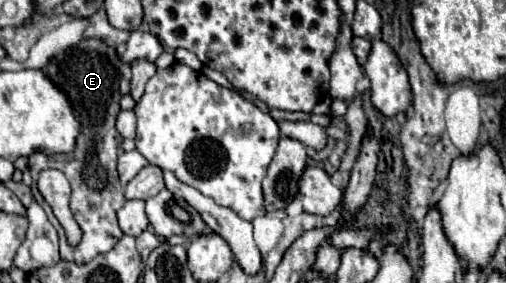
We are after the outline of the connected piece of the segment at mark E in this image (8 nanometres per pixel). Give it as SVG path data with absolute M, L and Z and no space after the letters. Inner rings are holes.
M82 38L76 46L54 56L50 60L50 64L44 68L46 76L54 82L54 86L68 96L72 110L74 110L78 122L82 124L82 130L78 134L74 152L70 152L66 156L60 156L60 154L48 156L48 154L36 152L30 156L30 172L34 178L32 194L34 194L36 202L44 208L52 226L58 230L60 258L76 262L76 264L86 264L92 258L96 258L98 254L112 250L116 246L116 242L120 240L120 236L124 234L116 220L116 212L120 210L120 204L124 204L124 192L122 192L118 172L116 172L116 150L122 140L116 130L116 118L120 114L120 98L122 98L120 64L122 64L122 60L118 58L116 48L112 44L108 44L100 38ZM44 168L58 168L70 180L70 186L72 186L70 210L72 210L76 222L80 224L80 228L84 230L84 238L82 238L80 246L76 246L76 248L72 248L66 242L60 222L52 214L50 204L42 198L42 194L36 188L36 178L38 178L40 170L44 170ZM88 176L92 176L92 188L88 184Z

